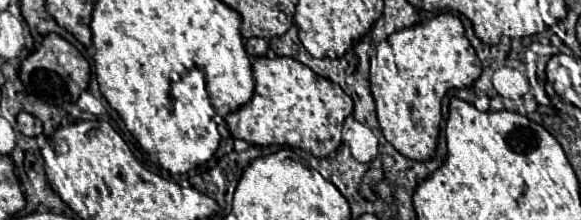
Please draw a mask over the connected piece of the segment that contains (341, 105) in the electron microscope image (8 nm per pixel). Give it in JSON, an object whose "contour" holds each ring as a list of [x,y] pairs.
{"contour":[[[287,56],[257,58],[253,62],[253,78],[255,94],[251,102],[225,116],[233,138],[241,138],[257,146],[299,146],[317,158],[339,148],[343,118],[353,110],[353,100],[341,88],[337,90],[331,80],[317,76],[311,68]]]}

